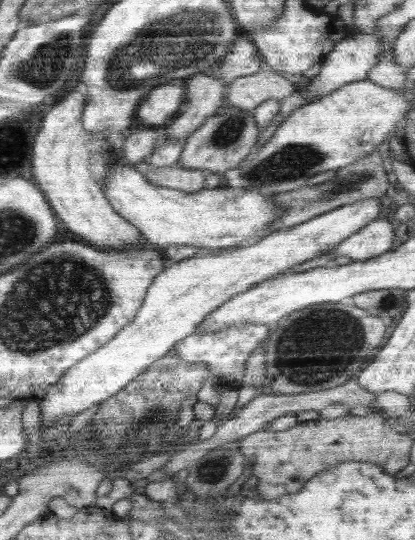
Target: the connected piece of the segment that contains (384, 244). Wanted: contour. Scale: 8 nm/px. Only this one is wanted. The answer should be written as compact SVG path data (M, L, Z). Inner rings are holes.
M388 218L373 220L343 240L343 245L337 245L337 253L351 257L355 262L365 261L389 252L393 239L395 235Z

